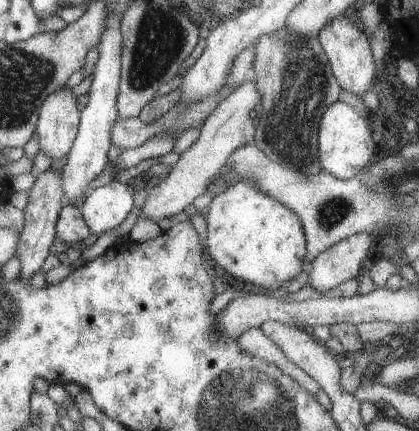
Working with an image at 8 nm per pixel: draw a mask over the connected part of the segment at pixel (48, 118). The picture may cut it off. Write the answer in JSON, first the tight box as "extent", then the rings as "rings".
{"extent":[36,87,80,162],"rings":[[[64,87],[45,100],[36,127],[40,150],[53,162],[68,155],[80,124],[76,98],[71,89],[65,90]]]}

